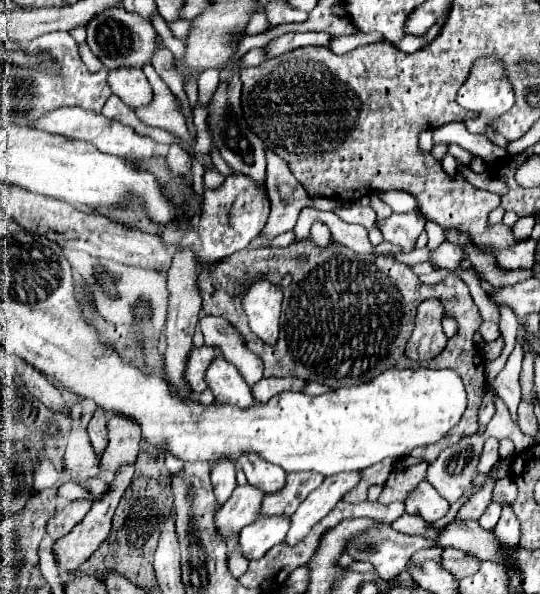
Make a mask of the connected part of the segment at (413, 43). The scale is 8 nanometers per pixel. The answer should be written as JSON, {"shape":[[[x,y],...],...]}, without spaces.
{"shape":[[[434,24],[426,34],[422,34],[422,36],[414,36],[414,34],[410,36],[410,34],[408,34],[408,36],[406,36],[402,42],[398,42],[396,46],[398,46],[402,52],[408,52],[408,54],[410,54],[410,52],[416,52],[416,50],[424,48],[426,44],[430,44],[438,34],[440,34],[440,26]]]}

